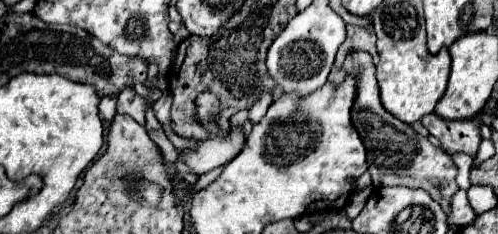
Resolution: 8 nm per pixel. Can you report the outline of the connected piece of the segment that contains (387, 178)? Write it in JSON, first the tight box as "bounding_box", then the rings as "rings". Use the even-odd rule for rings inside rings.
{"bounding_box":[343,51,459,213],"rings":[[[351,51],[345,57],[343,69],[351,71],[359,65],[359,85],[357,85],[357,99],[351,111],[353,125],[357,133],[361,135],[365,149],[367,149],[367,165],[375,187],[393,187],[403,185],[411,189],[423,189],[431,195],[433,201],[437,201],[445,213],[451,211],[451,197],[459,191],[457,187],[457,167],[451,161],[451,157],[431,145],[427,137],[421,137],[413,131],[411,125],[395,119],[391,113],[387,113],[379,101],[379,85],[375,79],[375,65],[371,61],[371,55],[365,51]]]}

